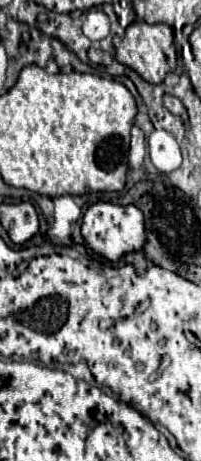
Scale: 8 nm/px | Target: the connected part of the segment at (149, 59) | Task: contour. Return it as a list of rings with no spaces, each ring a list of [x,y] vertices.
[[[131,23],[125,29],[125,35],[121,39],[121,45],[117,47],[115,59],[123,65],[127,65],[129,69],[133,69],[135,73],[139,73],[147,83],[151,85],[159,85],[163,83],[165,75],[175,71],[175,63],[177,63],[177,51],[175,51],[175,43],[173,43],[173,31],[167,25],[155,23]]]

